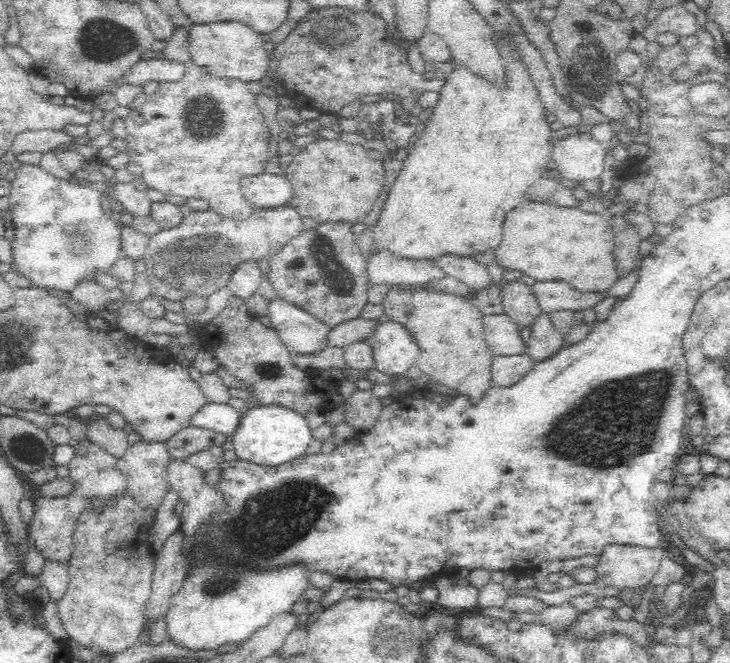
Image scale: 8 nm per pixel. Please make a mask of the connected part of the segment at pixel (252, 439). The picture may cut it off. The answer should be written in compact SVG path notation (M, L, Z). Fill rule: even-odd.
M263 404L245 411L240 428L236 430L232 439L233 449L238 458L258 466L275 467L305 455L310 442L314 440L314 434L304 414L282 405Z

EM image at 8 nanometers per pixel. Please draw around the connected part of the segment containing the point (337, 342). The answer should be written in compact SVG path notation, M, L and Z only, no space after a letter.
M358 317L355 320L348 320L329 332L329 346L345 347L355 342L370 341L378 326L378 319Z

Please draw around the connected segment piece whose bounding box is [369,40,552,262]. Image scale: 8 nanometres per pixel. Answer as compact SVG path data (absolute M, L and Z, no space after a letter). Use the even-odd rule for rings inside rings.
M498 40L500 48L505 52L507 58L507 72L509 72L510 82L507 90L500 90L494 85L479 79L476 75L464 67L457 69L447 76L449 81L447 85L439 91L438 104L434 107L434 112L431 117L419 128L417 135L408 146L406 158L403 160L402 168L395 179L394 183L390 186L388 198L384 202L382 211L377 220L373 224L373 240L372 250L369 253L372 255L378 254L380 251L388 251L388 253L400 257L400 259L410 260L427 260L434 262L436 259L442 258L446 255L454 255L459 257L472 257L480 256L488 250L496 250L503 241L503 228L506 214L510 210L514 210L517 206L526 203L527 188L530 188L538 178L547 170L551 165L551 149L549 145L549 134L551 132L549 124L546 123L544 117L544 106L541 104L540 97L536 93L536 89L528 80L526 71L522 69L522 63L516 59L516 55L508 50L506 43Z

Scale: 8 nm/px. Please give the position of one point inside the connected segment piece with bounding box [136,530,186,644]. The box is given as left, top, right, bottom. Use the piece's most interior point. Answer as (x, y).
(169, 575)

